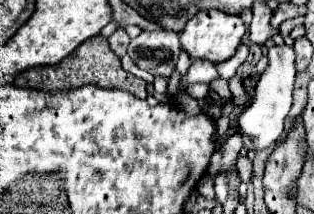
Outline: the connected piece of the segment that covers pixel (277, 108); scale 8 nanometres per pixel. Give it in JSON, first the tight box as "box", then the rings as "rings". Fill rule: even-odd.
{"box":[239,45,295,151],"rings":[[[275,45],[269,49],[269,65],[263,71],[263,75],[259,77],[259,83],[255,87],[255,97],[253,103],[239,113],[239,127],[241,133],[245,133],[251,141],[255,151],[263,151],[267,147],[273,147],[277,143],[277,139],[283,133],[283,123],[285,117],[291,109],[291,93],[293,93],[293,83],[295,83],[295,51],[287,45]]]}

